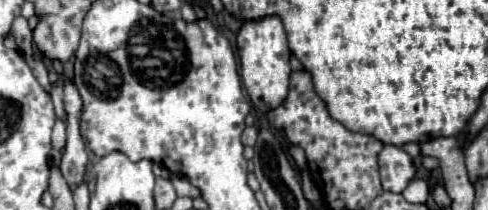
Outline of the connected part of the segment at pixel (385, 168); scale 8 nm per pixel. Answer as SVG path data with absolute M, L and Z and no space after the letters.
M383 146L379 152L379 174L383 190L403 192L403 188L415 176L411 156L397 146Z

